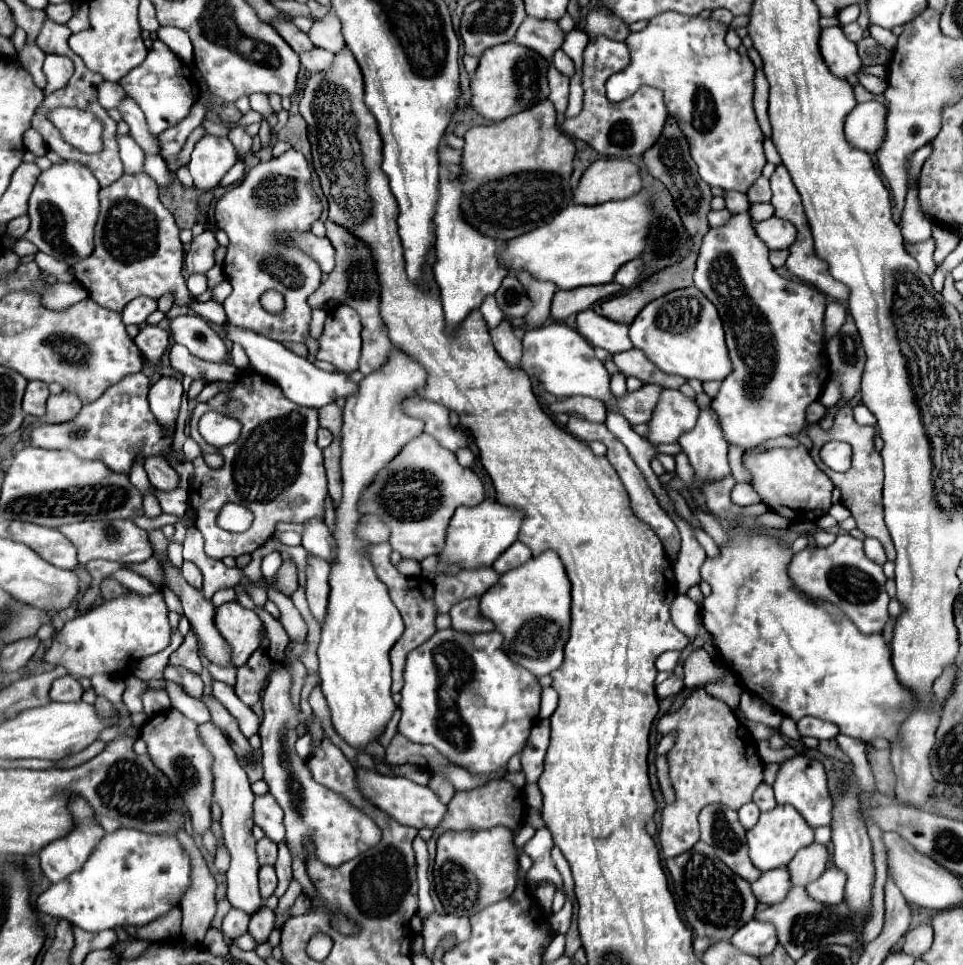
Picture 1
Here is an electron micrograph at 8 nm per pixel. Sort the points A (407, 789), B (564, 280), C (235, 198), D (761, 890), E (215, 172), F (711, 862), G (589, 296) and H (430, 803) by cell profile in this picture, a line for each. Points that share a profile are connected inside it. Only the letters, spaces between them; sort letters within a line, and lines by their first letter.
A H
B
C
D
E
F
G

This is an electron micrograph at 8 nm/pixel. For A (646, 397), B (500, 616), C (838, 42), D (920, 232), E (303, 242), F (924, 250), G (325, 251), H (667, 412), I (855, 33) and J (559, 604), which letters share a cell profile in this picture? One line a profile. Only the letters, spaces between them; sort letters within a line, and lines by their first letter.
A
B J
C
D
E G
F
H
I

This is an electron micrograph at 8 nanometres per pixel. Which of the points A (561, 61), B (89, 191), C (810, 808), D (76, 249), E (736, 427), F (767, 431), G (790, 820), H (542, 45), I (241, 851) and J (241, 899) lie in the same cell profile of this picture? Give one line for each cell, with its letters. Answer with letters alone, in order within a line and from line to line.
A
B D
C
E F
G
H
I J

